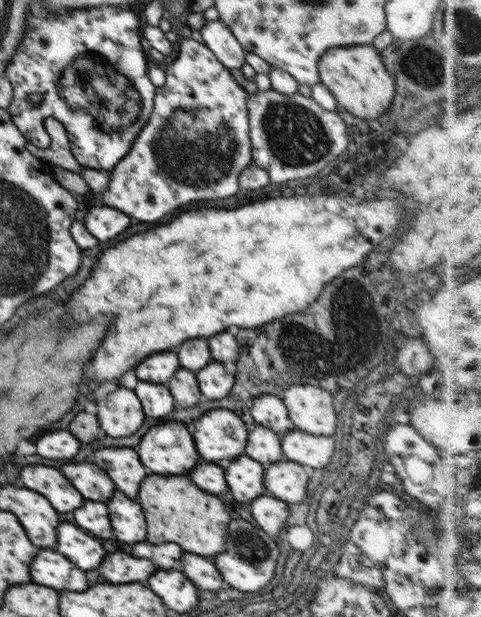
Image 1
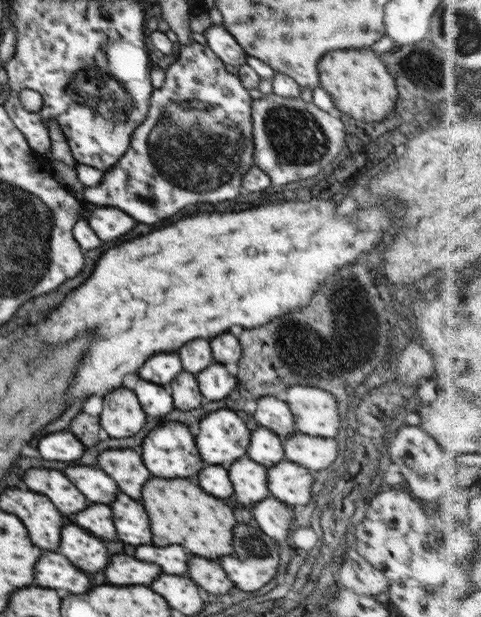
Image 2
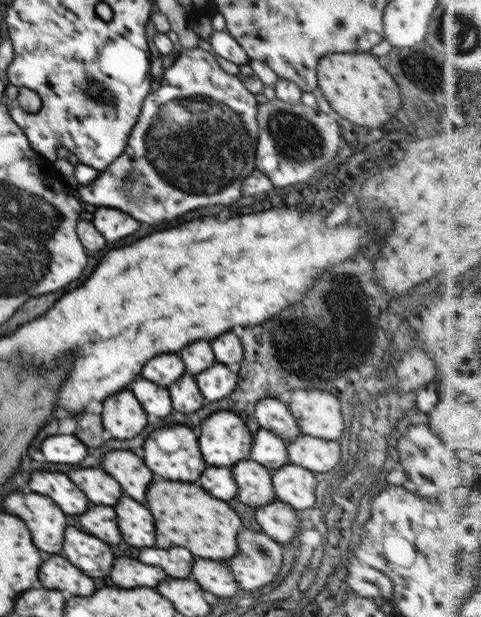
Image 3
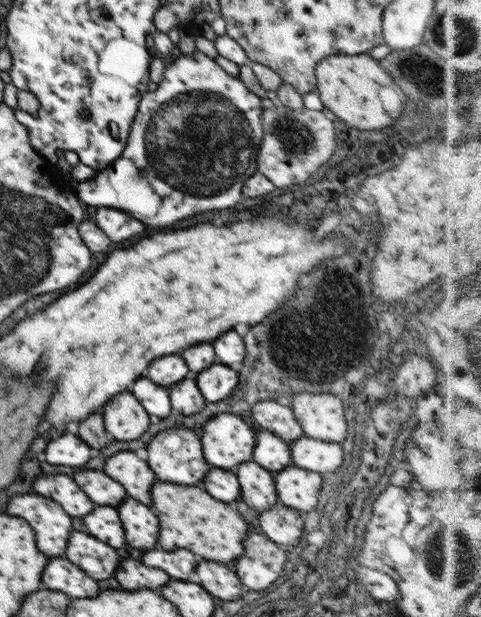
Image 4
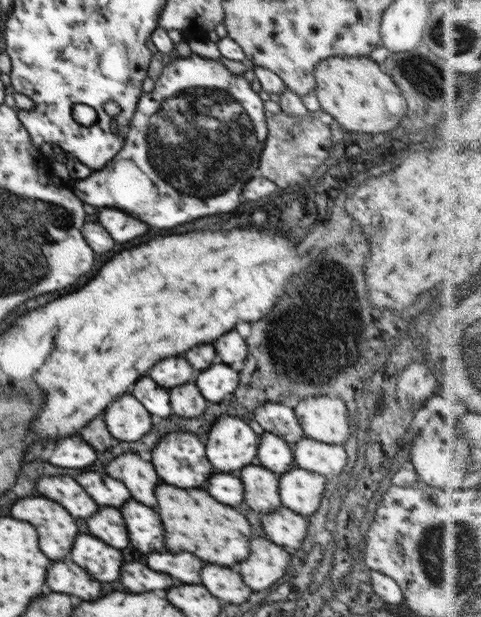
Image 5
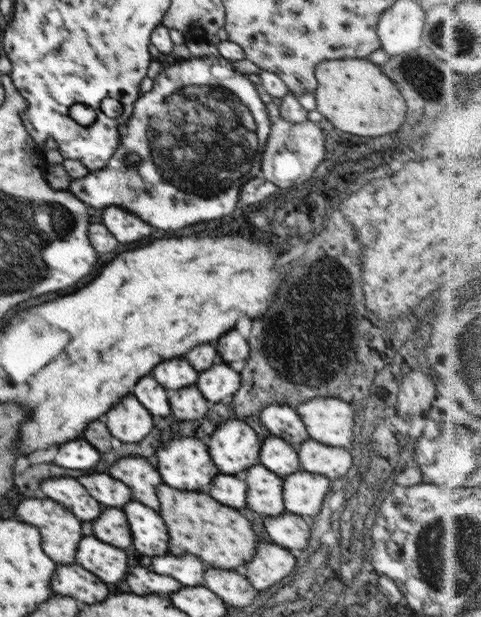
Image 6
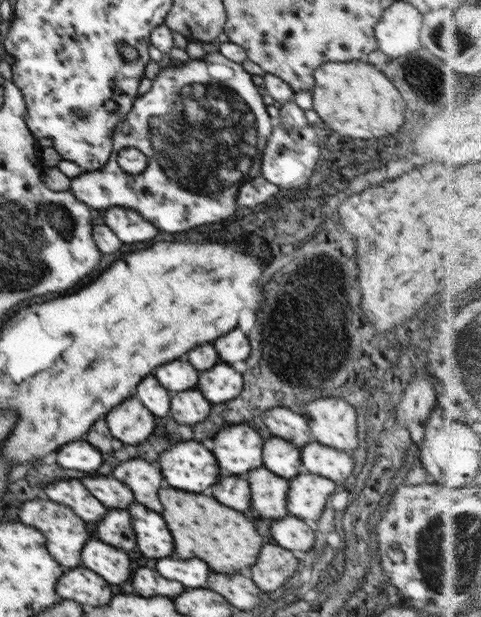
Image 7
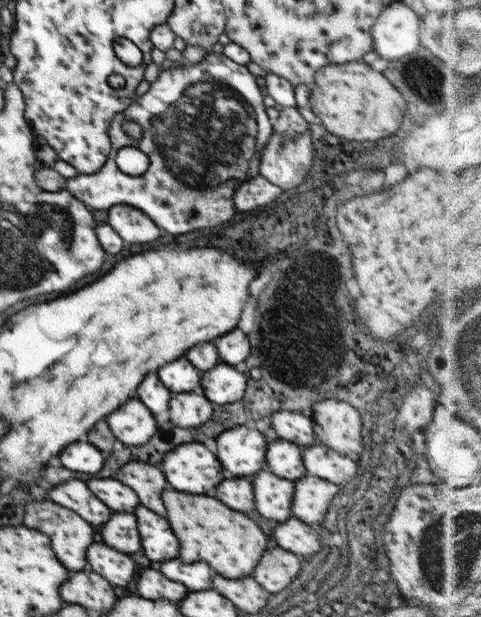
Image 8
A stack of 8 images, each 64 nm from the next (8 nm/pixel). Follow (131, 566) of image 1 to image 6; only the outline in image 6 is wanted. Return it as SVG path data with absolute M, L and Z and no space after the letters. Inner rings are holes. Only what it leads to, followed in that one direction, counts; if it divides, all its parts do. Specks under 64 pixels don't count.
M132 566L128 568L128 574L126 574L126 584L130 586L130 592L134 594L170 594L170 592L176 592L180 590L180 582L170 578L170 576L160 576L144 566Z

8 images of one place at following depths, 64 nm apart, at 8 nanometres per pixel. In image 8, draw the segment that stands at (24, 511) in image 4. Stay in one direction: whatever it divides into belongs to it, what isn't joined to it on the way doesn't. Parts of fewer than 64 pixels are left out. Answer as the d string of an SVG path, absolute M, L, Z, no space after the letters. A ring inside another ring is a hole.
M30 502L26 504L26 514L24 514L24 526L32 526L44 534L48 534L50 538L50 546L52 552L56 554L56 558L68 568L68 570L82 570L86 566L86 558L84 552L86 548L92 544L92 536L94 530L88 522L84 522L76 512L58 506L54 502Z

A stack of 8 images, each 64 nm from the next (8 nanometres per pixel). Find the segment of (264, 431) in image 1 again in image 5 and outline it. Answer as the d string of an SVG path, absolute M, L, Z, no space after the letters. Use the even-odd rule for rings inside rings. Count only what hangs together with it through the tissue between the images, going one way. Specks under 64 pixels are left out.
M262 434L258 443L256 463L278 475L296 468L293 446L274 434Z

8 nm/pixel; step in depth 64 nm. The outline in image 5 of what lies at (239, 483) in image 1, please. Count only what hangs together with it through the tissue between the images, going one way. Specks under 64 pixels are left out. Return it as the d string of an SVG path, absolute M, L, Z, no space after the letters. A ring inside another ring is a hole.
M257 464L244 466L240 470L244 484L244 502L256 512L274 512L282 505L279 490L279 475Z

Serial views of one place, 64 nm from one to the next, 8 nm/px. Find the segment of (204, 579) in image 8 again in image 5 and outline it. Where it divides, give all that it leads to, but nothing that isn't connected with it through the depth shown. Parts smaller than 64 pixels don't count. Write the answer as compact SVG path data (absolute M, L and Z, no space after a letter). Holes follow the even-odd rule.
M152 552L148 554L146 564L152 570L158 572L166 572L172 578L178 578L180 582L196 582L198 572L200 572L200 558L196 558L190 552L178 552L178 554L160 554L160 552Z

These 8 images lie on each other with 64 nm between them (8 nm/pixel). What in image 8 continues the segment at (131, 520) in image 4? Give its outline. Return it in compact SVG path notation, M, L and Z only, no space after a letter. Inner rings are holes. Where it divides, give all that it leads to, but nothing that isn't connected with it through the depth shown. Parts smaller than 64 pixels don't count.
M136 506L134 516L138 518L136 522L138 522L144 554L150 560L164 562L178 556L178 540L162 516L154 514L146 506Z

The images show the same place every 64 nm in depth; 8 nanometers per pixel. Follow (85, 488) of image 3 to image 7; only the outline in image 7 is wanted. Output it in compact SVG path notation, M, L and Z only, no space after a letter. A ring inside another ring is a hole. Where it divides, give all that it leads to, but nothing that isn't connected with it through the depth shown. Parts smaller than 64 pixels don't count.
M96 476L96 478L82 478L80 480L92 496L96 496L108 508L128 508L134 502L132 490L110 476Z

